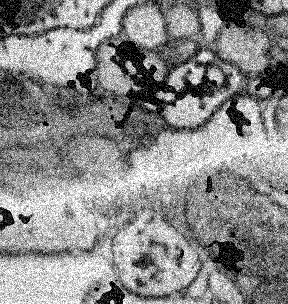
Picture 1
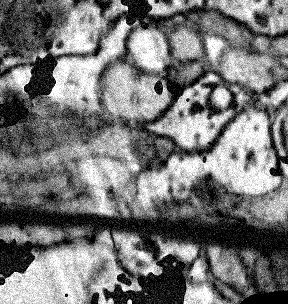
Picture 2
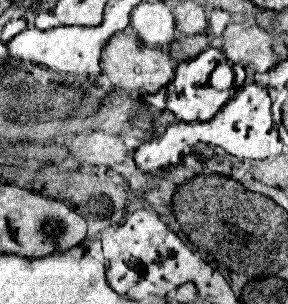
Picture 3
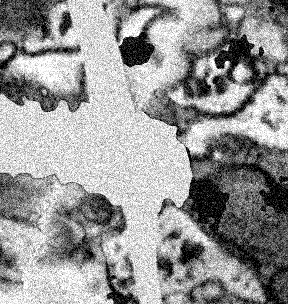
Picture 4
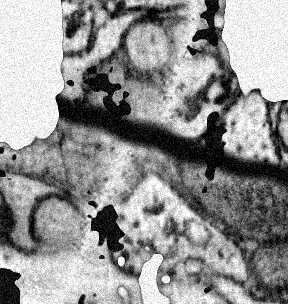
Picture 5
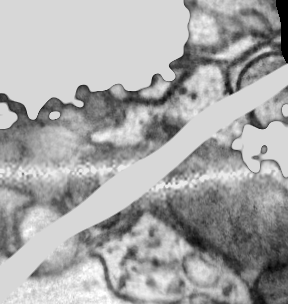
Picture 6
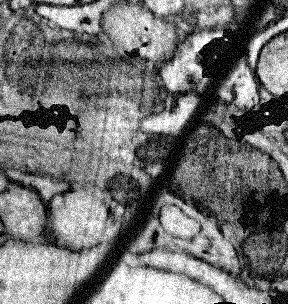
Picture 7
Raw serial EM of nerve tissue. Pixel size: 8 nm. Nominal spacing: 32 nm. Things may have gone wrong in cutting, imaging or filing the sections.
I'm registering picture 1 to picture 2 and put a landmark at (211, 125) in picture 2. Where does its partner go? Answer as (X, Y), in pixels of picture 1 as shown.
(202, 105)

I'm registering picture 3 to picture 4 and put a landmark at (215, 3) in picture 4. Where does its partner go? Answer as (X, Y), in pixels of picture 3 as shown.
(201, 8)

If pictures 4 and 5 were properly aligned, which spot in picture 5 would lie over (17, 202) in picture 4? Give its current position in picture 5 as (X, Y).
(36, 159)

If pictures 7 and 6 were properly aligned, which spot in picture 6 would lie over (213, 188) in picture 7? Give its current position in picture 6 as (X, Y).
(230, 228)

